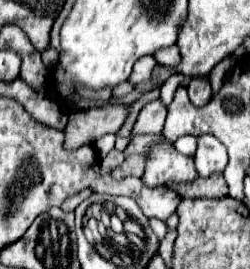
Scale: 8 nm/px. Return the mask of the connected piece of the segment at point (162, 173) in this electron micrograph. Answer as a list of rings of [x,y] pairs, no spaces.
[[[170,142],[158,144],[148,154],[146,172],[142,180],[148,186],[164,186],[170,180],[176,182],[192,182],[198,176],[194,168],[194,160],[176,152]]]

